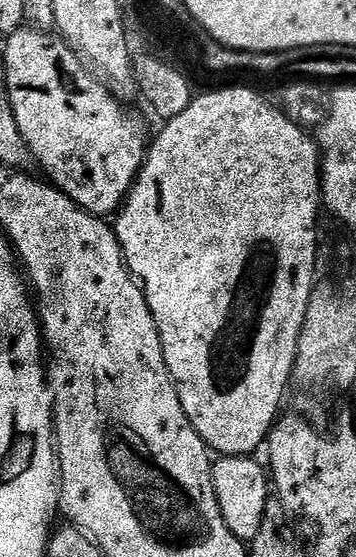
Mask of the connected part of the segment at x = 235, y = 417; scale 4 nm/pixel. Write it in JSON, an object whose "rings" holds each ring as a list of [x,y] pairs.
{"rings":[[[275,343],[263,344],[263,351],[259,351],[259,359],[255,359],[255,371],[251,371],[251,379],[235,391],[235,395],[219,395],[215,387],[211,387],[211,359],[207,359],[207,351],[201,351],[201,365],[168,365],[179,391],[179,400],[199,436],[206,441],[208,448],[216,456],[246,455],[248,457],[256,454],[255,450],[266,444],[272,427],[275,426],[281,415],[281,408],[275,404]]]}

